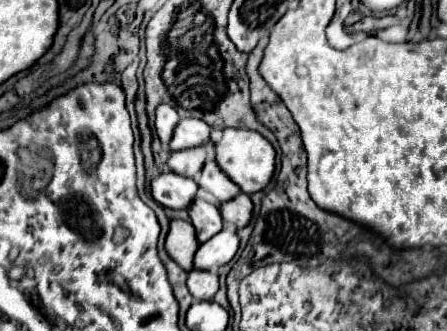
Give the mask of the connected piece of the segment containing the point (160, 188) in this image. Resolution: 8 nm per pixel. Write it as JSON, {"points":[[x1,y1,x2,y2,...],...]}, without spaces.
{"points":[[161,173,151,181,151,195,157,203,169,209,189,209,197,193,197,183,193,179]]}

